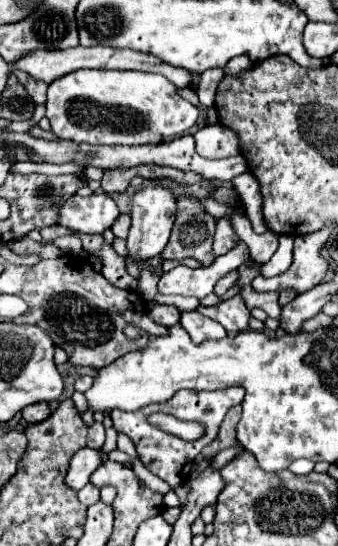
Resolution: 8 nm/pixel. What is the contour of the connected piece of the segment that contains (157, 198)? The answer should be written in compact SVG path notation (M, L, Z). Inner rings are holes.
M148 184L142 186L134 196L132 196L132 228L128 234L128 258L134 258L136 262L140 260L150 260L152 256L158 256L164 246L168 244L174 220L176 220L176 198L172 190L164 184Z

